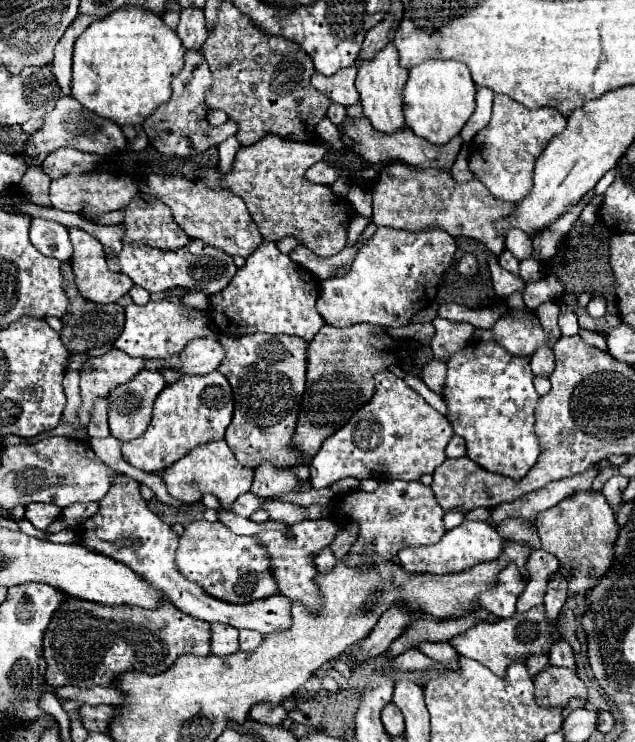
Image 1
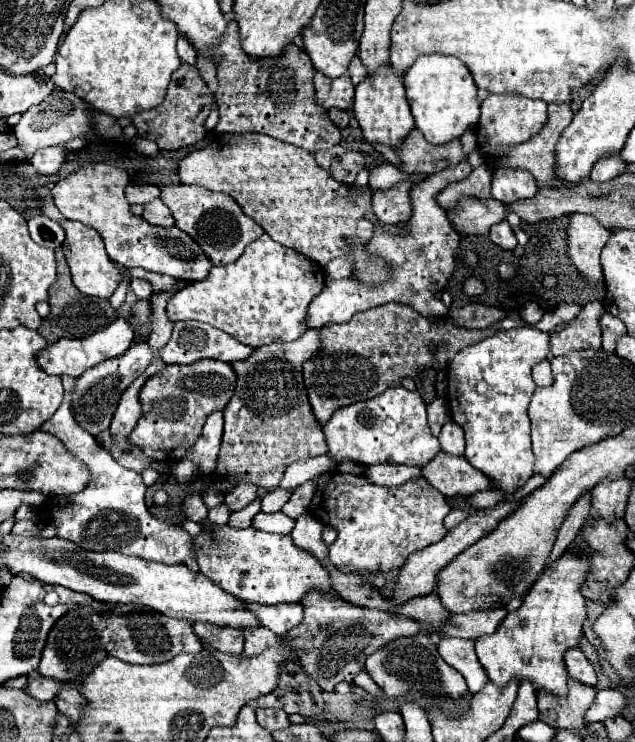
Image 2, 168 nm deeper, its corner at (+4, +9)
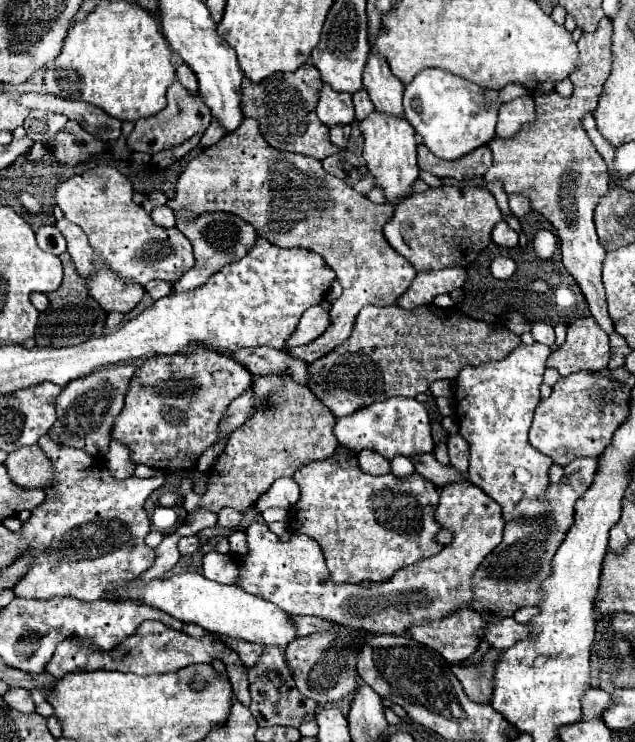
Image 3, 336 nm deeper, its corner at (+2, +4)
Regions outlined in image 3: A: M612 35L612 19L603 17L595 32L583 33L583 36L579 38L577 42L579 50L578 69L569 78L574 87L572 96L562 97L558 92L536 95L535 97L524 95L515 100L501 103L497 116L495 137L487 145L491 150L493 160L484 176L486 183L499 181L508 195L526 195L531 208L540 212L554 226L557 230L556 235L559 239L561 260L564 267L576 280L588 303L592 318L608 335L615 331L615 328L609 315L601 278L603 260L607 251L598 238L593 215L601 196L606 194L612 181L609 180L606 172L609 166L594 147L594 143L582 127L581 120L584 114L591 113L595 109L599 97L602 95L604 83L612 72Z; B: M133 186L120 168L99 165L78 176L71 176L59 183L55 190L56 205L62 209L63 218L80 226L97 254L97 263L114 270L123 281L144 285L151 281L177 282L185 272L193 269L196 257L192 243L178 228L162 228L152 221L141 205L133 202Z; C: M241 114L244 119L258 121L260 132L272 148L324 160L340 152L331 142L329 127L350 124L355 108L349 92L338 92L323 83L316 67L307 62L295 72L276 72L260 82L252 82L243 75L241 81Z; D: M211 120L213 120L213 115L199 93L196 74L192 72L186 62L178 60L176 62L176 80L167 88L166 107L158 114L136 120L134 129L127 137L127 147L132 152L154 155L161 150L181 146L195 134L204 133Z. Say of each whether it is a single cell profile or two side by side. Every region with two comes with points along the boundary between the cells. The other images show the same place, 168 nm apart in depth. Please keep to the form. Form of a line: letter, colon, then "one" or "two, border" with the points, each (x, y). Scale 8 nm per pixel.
A: two, border (534, 97), (533, 102), (536, 116), (533, 121), (511, 137), (495, 137)
B: one
C: two, border (323, 83), (319, 90), (314, 112), (328, 127)
D: two, border (176, 79), (191, 93), (198, 93)

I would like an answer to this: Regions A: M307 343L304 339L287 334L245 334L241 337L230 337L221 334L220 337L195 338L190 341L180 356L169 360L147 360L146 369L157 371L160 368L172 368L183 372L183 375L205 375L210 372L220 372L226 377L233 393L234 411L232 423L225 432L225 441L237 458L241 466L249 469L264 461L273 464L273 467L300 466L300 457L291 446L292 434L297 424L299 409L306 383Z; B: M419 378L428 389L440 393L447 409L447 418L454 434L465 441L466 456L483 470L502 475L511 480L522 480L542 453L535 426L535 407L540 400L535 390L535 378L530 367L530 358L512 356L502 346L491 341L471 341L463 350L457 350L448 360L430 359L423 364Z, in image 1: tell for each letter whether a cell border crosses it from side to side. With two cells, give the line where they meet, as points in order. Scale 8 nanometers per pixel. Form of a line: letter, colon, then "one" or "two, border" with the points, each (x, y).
A: two, border (219, 337), (224, 355), (223, 360), (216, 368), (217, 370)
B: two, border (445, 361), (444, 386), (440, 393)

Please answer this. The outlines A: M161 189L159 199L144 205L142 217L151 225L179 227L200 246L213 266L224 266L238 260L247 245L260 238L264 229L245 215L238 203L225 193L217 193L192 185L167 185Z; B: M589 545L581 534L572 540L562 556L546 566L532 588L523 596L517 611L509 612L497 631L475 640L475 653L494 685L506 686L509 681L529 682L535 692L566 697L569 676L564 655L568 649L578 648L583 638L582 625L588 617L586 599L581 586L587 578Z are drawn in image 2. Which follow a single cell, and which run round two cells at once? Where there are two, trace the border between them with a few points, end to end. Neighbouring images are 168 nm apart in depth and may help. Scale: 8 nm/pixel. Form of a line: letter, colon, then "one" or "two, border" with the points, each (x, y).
A: two, border (159, 197), (167, 206), (175, 225)
B: one

